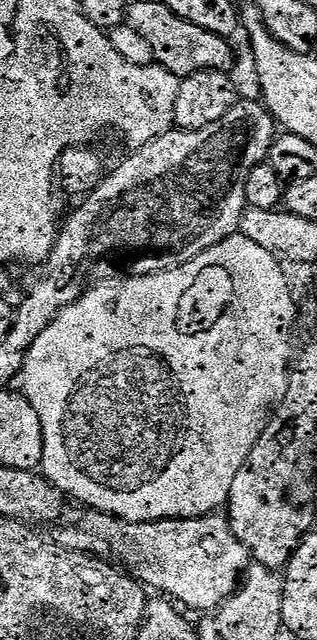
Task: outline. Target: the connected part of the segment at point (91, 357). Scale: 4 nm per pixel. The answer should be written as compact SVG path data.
M235 234L171 271L131 279L123 277L96 285L77 302L68 305L45 333L33 341L23 360L21 394L40 417L44 437L41 474L64 496L71 498L72 495L77 502L84 503L84 508L113 515L127 523L199 519L202 515L218 512L226 504L237 471L245 465L253 445L259 440L259 432L263 430L269 412L276 406L281 393L287 390L289 368L293 363L291 326L295 323L295 299L283 272L284 264L272 261L273 256L267 251L258 252L257 257L263 263L251 263L251 251L259 251L257 241Z

